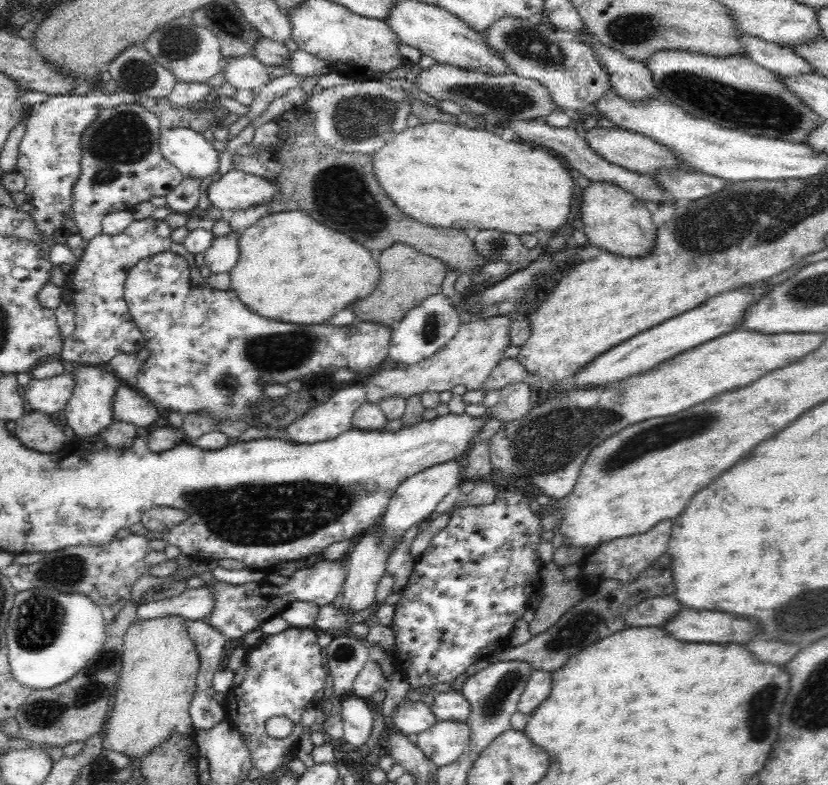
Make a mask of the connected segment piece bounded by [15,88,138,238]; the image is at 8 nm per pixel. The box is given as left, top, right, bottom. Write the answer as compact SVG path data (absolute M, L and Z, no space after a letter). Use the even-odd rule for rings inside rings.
M102 88L90 90L86 96L54 95L48 102L41 102L28 109L26 136L20 144L15 171L25 176L27 203L34 206L31 218L39 234L50 236L62 226L64 216L70 216L73 206L73 184L81 172L81 135L105 108L120 103L136 103L137 94L122 91L110 92Z

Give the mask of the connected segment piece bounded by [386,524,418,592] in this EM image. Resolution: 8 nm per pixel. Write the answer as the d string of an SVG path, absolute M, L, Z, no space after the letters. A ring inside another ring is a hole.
M414 524L403 533L400 544L386 562L386 572L395 578L392 588L394 592L400 591L406 585L413 570L415 558L410 555L408 547L418 533L417 528Z

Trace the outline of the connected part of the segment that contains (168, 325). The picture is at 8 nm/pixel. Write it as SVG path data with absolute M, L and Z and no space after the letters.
M161 252L154 256L146 257L136 263L128 273L125 280L124 298L128 305L129 311L147 341L147 349L151 352L150 358L146 361L141 372L138 372L137 385L135 389L144 395L150 402L154 402L160 409L166 409L170 412L177 412L180 415L188 414L207 414L214 422L214 427L224 423L224 421L242 421L249 425L254 424L254 406L260 400L265 399L263 388L268 384L288 385L292 381L301 381L310 376L323 375L332 376L333 373L340 369L348 369L355 375L370 376L374 375L378 367L388 358L388 344L391 340L391 327L384 326L380 323L364 322L354 320L352 324L344 326L334 326L329 322L322 324L288 324L285 322L274 322L266 320L258 314L254 314L246 308L246 305L238 298L238 295L231 288L225 291L214 289L207 284L201 287L192 286L189 281L189 266L186 259L173 252Z

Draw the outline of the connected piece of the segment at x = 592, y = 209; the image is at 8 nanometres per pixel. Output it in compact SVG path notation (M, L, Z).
M589 180L584 188L581 188L580 196L580 226L591 246L603 248L615 255L626 256L630 259L637 259L640 256L648 255L653 250L656 239L656 223L652 221L651 213L646 209L641 200L635 198L631 192L624 191L617 184L606 183L602 180Z

